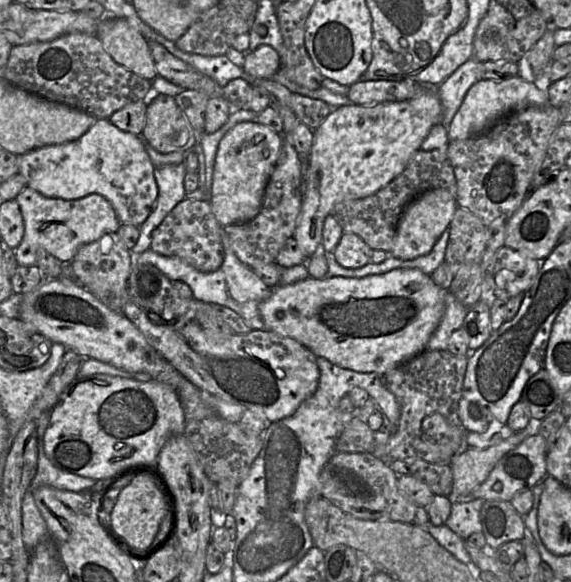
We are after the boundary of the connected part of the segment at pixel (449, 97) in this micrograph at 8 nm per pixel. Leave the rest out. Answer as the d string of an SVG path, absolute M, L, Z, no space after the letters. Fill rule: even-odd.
M475 58L469 59L437 86L437 95L442 106L440 123L446 130L460 108L467 91L478 81L478 63Z

